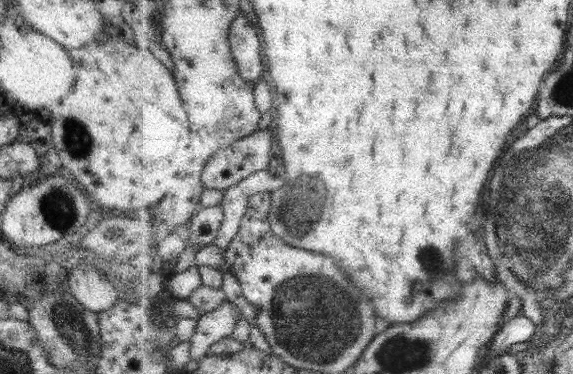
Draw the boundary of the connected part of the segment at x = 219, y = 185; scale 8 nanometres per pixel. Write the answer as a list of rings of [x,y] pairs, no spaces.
[[[271,128],[247,135],[247,138],[242,138],[239,142],[236,142],[233,146],[225,146],[223,150],[220,150],[213,158],[210,159],[209,164],[206,166],[203,180],[206,188],[216,188],[219,190],[227,191],[228,188],[237,186],[245,178],[249,178],[256,172],[267,170],[275,158],[275,152],[273,152],[273,131]]]

